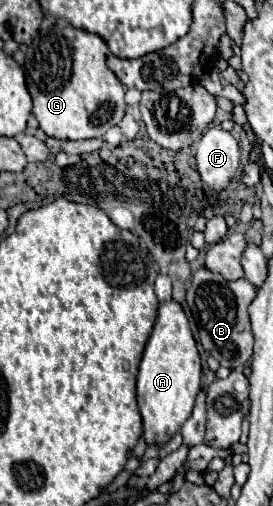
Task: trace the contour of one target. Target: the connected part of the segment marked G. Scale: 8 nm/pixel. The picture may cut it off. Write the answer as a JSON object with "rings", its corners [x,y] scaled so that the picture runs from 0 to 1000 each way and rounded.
{"rings":[[[260,49],[216,57],[194,53],[179,65],[150,69],[121,89],[99,93],[92,105],[92,164],[121,196],[121,227],[143,239],[143,251],[165,259],[172,271],[201,275],[370,275],[385,259],[414,247],[436,247],[436,239],[458,227],[458,176],[436,164],[436,156],[414,148],[414,140],[392,132],[392,89],[363,69],[275,57]]]}

